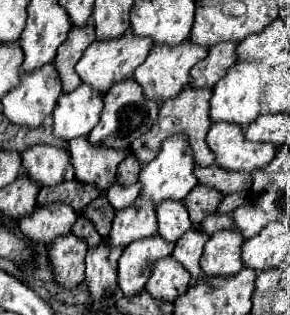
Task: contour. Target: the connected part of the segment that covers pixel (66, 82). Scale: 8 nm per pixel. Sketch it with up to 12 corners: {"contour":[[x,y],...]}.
{"contour":[[93,24],[73,26],[59,46],[55,64],[63,90],[75,90],[81,78],[75,64],[95,40]]}

